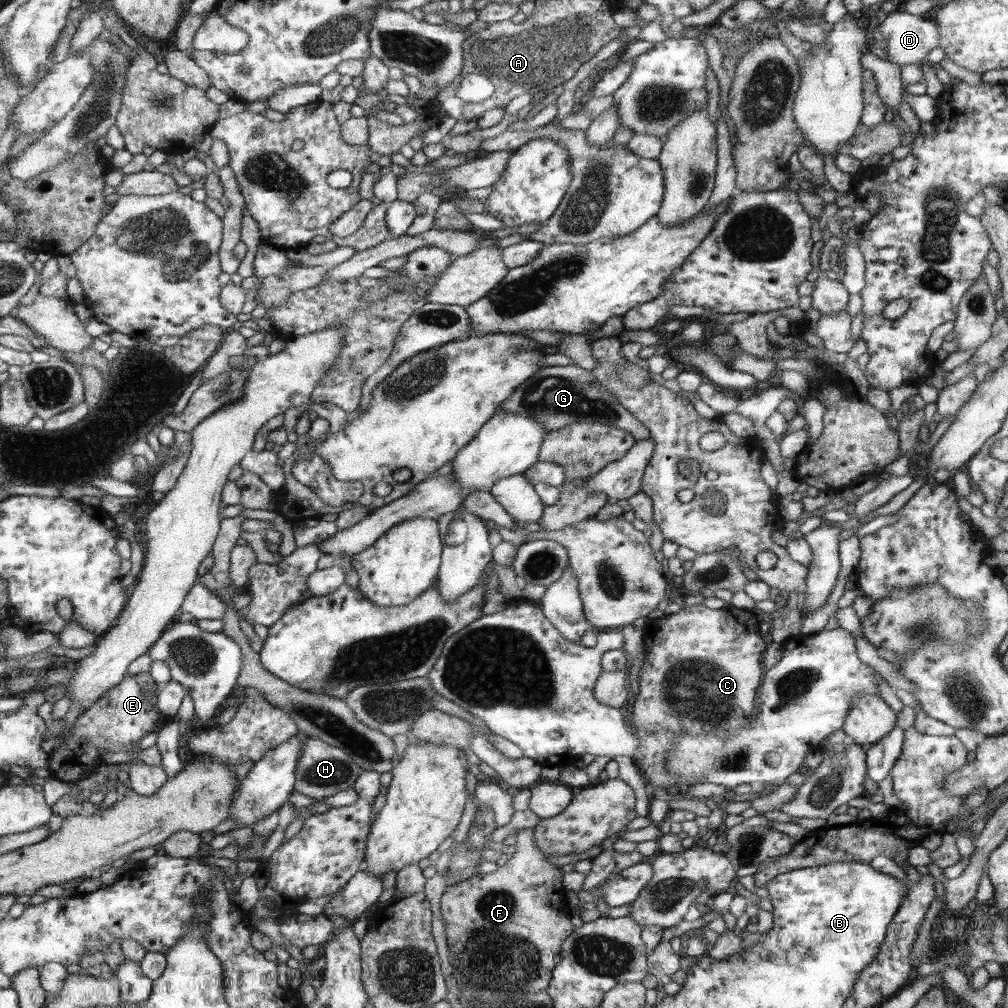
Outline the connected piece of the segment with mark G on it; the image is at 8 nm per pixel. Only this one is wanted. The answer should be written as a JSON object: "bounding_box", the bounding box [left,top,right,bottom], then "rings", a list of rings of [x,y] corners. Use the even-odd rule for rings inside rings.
{"bounding_box":[502,364,651,441],"rings":[[[574,364],[542,367],[530,380],[516,387],[515,394],[502,407],[510,413],[536,417],[536,421],[540,421],[548,432],[560,429],[570,422],[600,422],[630,432],[636,441],[651,438],[649,430],[610,391],[598,388],[592,371]]]}

